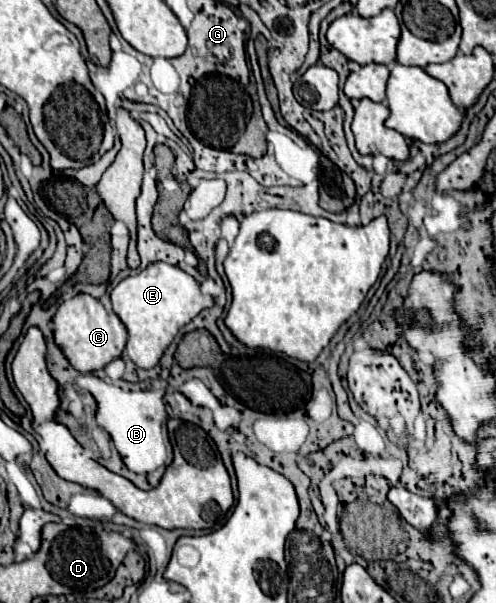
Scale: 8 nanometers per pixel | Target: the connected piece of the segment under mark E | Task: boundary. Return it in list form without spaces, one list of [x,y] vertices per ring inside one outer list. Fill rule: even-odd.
[[[151,263],[141,273],[129,275],[119,285],[115,285],[111,291],[111,303],[115,315],[121,319],[129,333],[129,359],[141,369],[151,369],[159,363],[163,351],[175,339],[177,331],[195,315],[199,315],[199,311],[213,305],[213,297],[203,295],[199,283],[177,265]]]

